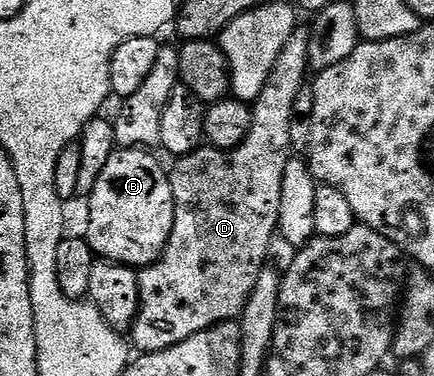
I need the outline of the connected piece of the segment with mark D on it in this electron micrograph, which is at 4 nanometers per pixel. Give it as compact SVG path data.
M299 25L292 37L288 37L284 49L280 49L280 57L276 57L276 65L272 65L272 73L268 73L266 87L260 97L253 100L250 132L239 147L230 151L199 149L173 160L174 168L171 166L168 174L176 205L176 221L162 256L150 267L138 271L140 309L128 332L135 352L163 351L209 327L237 320L241 315L252 288L256 286L256 277L260 277L263 267L267 266L270 242L276 239L280 185L284 185L286 162L292 158L290 122L298 94L307 86L310 71L309 40L309 26Z

